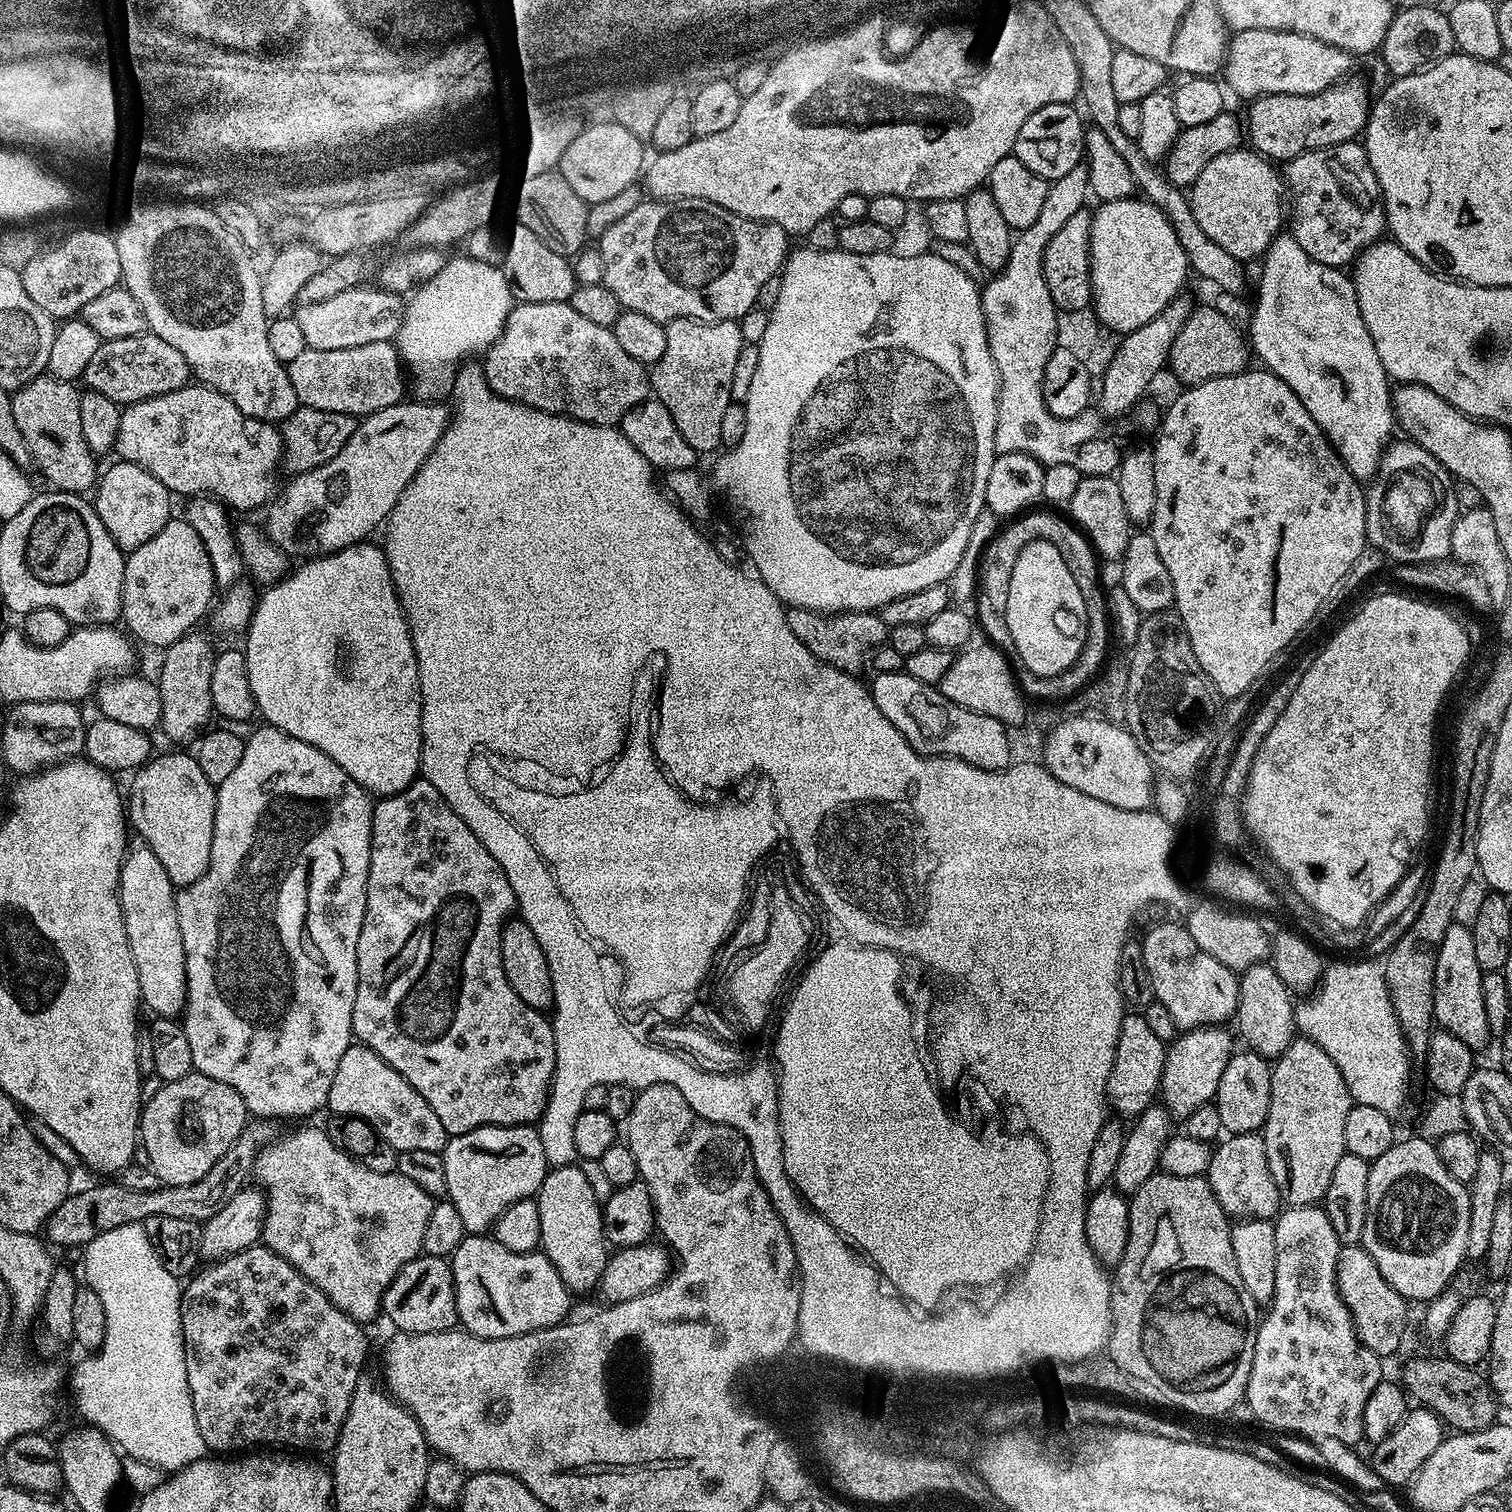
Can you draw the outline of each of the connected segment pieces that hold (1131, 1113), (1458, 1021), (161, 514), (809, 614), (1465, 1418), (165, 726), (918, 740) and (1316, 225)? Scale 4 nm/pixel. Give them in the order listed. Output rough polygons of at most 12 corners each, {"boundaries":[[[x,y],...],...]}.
{"boundaries":[[[1125,1015],[1108,1106],[1135,1118],[1160,1090],[1166,1045]],[[1453,922],[1434,966],[1435,1023],[1474,1050],[1493,1039],[1472,929]],[[128,460],[103,469],[94,507],[121,550],[150,542],[173,497]],[[788,608],[798,642],[860,674],[890,629],[874,612]],[[1447,1356],[1414,1358],[1404,1390],[1453,1431],[1488,1428],[1491,1384]],[[200,630],[163,649],[159,731],[195,741],[213,719],[214,647]],[[907,672],[870,680],[874,706],[924,757],[991,772],[1013,763],[1006,725]],[[1363,143],[1303,152],[1283,165],[1290,234],[1341,270],[1386,232]]]}

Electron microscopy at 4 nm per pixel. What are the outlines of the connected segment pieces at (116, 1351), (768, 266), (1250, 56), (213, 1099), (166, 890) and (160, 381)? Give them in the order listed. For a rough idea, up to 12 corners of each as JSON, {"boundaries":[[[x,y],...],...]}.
{"boundaries":[[[143,1224],[83,1252],[106,1338],[85,1425],[168,1474],[205,1459],[181,1281]],[[648,198],[599,237],[621,309],[741,320],[790,236]],[[1242,30],[1222,76],[1257,96],[1318,94],[1349,53],[1306,34]],[[195,1070],[140,1110],[161,1185],[198,1182],[242,1134],[246,1102]],[[143,842],[120,867],[140,998],[160,1018],[186,1002],[177,887]],[[145,330],[101,342],[82,384],[127,406],[177,392],[186,358]]]}

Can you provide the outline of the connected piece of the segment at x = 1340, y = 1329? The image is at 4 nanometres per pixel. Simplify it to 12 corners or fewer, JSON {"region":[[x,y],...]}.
{"region":[[1315,1204],[1275,1217],[1244,1391],[1277,1433],[1361,1443],[1381,1357]]}

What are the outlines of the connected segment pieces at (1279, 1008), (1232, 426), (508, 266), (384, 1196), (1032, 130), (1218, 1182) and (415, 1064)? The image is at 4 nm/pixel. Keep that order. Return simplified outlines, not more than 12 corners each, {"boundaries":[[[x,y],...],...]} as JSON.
{"boundaries":[[[1271,963],[1239,973],[1234,1024],[1281,1056],[1297,1035],[1293,993]],[[1273,372],[1194,384],[1150,535],[1194,658],[1249,691],[1368,544]],[[517,223],[502,267],[520,302],[571,301],[569,257]],[[300,1128],[256,1155],[263,1247],[379,1317],[434,1198]],[[1071,103],[1022,122],[1012,152],[1046,181],[1081,167]],[[1263,1135],[1221,1139],[1206,1179],[1229,1218],[1272,1220]],[[417,778],[373,803],[352,1035],[449,1137],[535,1125],[515,912]]]}

